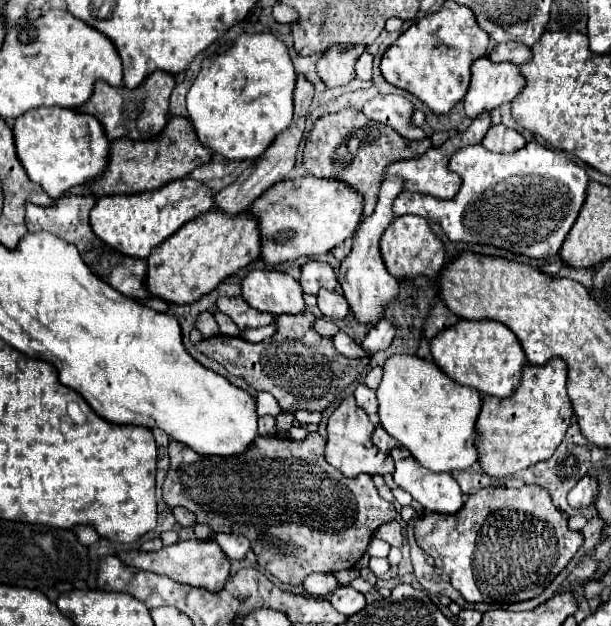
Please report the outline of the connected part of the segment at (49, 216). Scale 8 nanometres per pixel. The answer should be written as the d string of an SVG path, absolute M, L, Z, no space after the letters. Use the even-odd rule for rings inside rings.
M69 195L69 197L59 197L55 199L51 205L47 207L39 207L33 203L27 203L27 217L25 217L25 225L29 233L35 231L49 231L61 239L65 239L67 243L73 243L83 261L91 267L91 271L95 271L97 277L101 277L105 283L109 283L113 289L121 291L125 297L131 299L151 299L151 293L145 285L145 259L133 259L127 257L115 249L111 249L109 245L105 245L101 239L97 239L89 227L89 211L95 205L95 197L93 195Z

